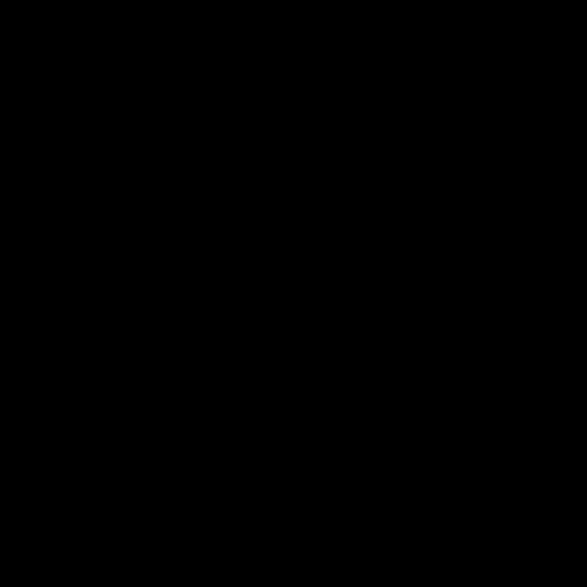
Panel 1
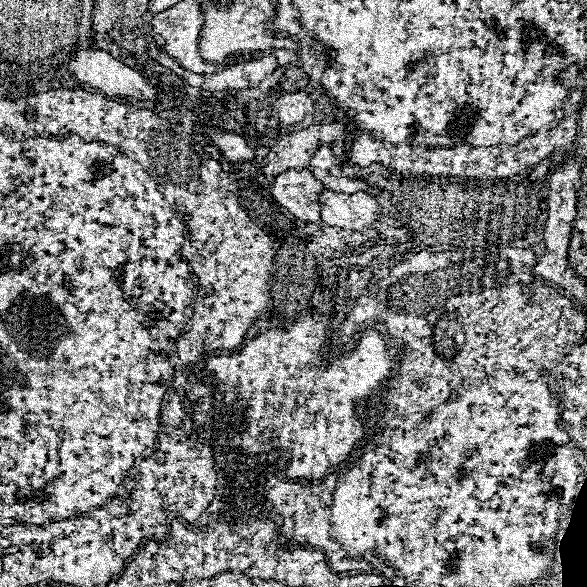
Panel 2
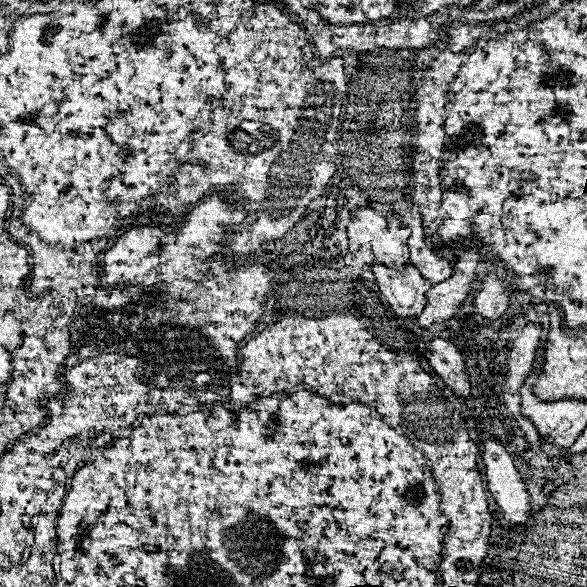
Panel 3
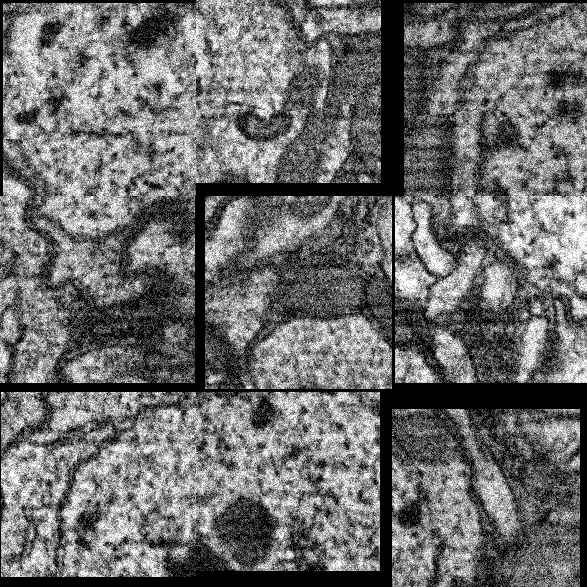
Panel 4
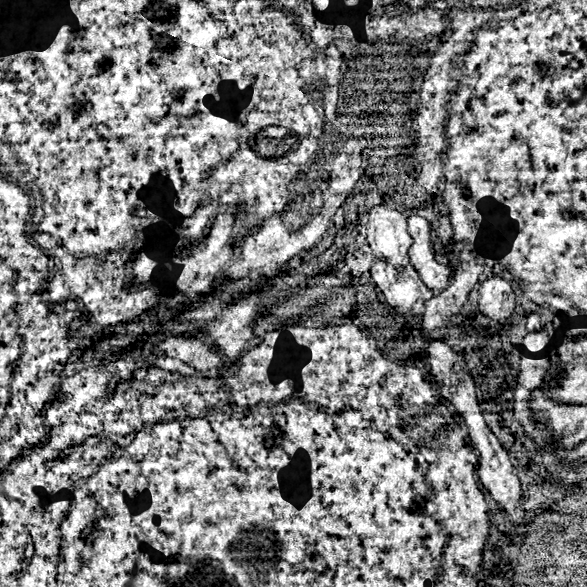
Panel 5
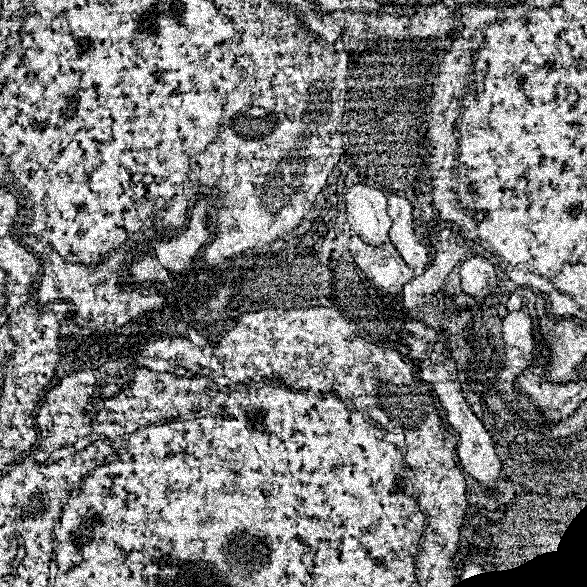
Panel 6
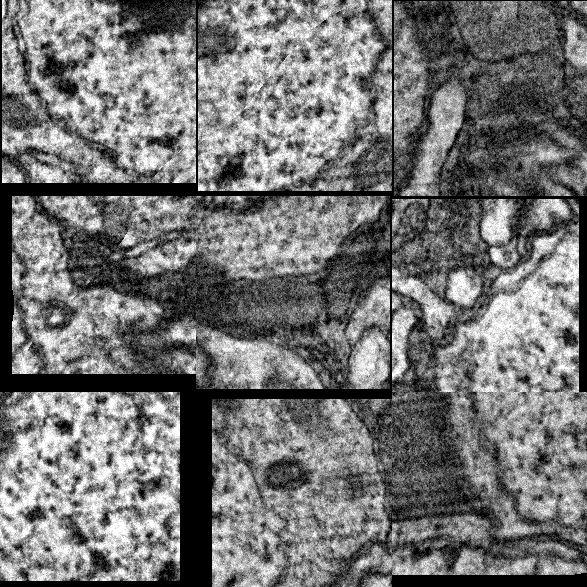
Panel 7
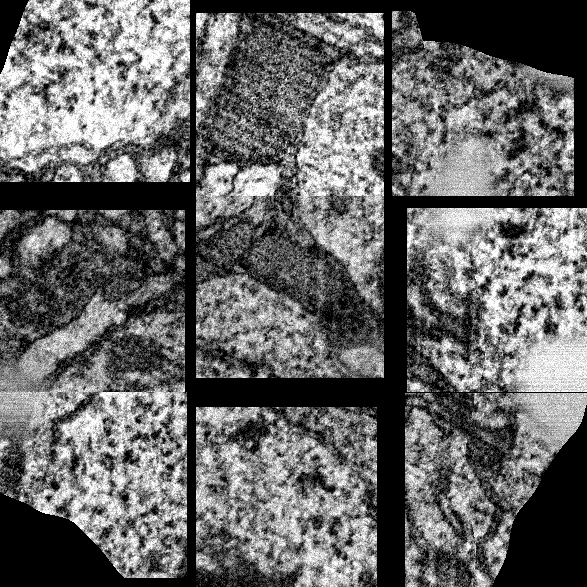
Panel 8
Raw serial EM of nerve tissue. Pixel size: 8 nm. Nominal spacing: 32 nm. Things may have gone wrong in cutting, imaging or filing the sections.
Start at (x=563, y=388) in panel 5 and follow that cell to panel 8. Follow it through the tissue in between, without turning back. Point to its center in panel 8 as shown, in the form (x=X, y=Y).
(x=0, y=218)

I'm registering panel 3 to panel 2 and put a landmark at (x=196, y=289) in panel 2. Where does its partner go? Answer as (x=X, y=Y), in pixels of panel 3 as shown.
(x=302, y=388)

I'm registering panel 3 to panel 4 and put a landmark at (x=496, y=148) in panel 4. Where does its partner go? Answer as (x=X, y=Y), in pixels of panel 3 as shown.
(x=460, y=147)

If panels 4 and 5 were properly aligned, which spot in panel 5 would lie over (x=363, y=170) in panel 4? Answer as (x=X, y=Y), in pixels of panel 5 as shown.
(x=375, y=191)

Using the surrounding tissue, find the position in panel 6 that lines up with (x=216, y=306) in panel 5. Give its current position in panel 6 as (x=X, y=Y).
(x=197, y=287)

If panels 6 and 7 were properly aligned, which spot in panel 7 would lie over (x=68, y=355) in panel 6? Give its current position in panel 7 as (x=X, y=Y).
(x=78, y=249)

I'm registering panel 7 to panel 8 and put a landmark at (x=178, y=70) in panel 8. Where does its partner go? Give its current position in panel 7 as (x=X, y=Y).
(x=484, y=392)

